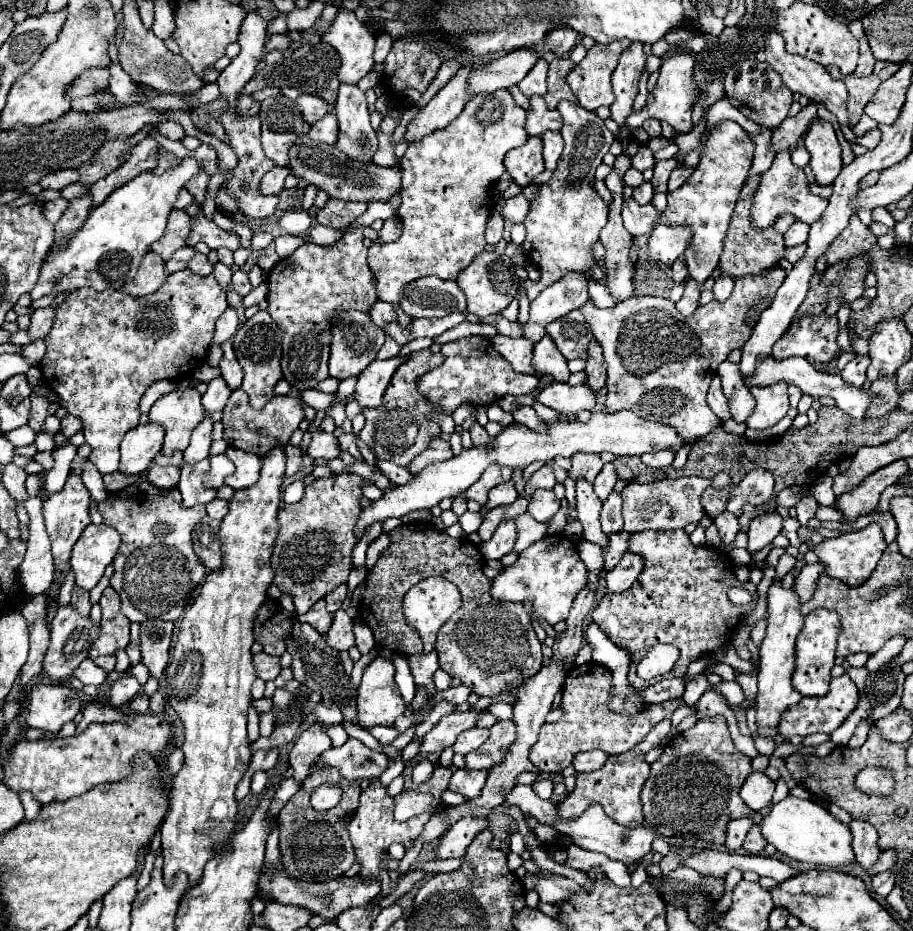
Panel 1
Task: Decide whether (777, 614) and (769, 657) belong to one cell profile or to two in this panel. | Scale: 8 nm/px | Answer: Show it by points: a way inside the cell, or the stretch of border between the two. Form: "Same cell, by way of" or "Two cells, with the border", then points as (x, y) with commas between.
Same cell, by way of (776, 638)

